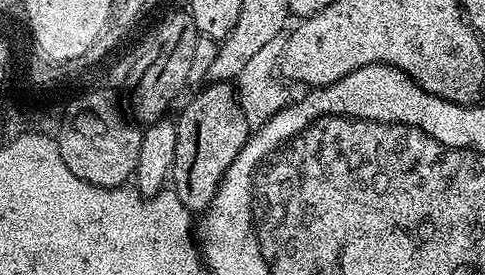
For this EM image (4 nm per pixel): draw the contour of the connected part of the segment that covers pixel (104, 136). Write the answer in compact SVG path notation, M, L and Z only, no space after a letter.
M77 115L73 123L81 123L81 135L65 131L67 169L96 187L125 187L134 178L142 132L136 126L126 126L117 115Z

